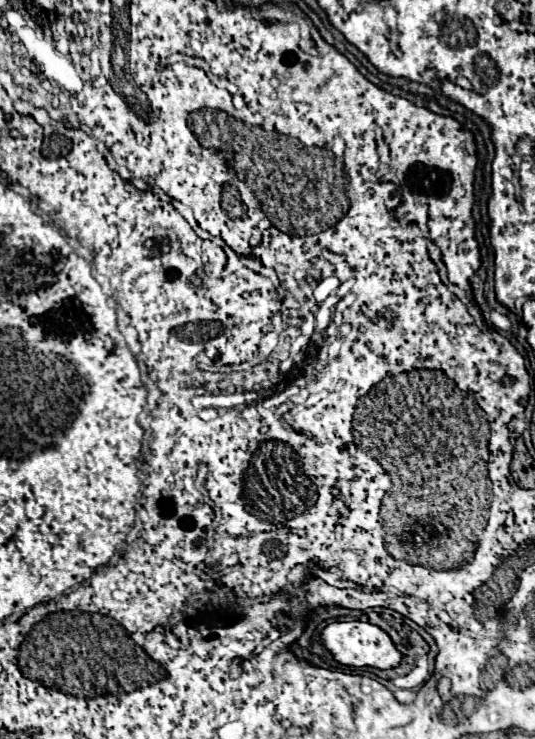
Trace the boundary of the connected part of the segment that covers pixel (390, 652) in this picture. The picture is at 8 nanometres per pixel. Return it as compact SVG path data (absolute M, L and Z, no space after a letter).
M336 621L326 625L320 631L320 643L324 649L330 651L334 663L344 665L344 667L374 667L380 671L388 671L400 665L402 653L396 649L392 643L390 635L382 631L380 627L364 621Z

